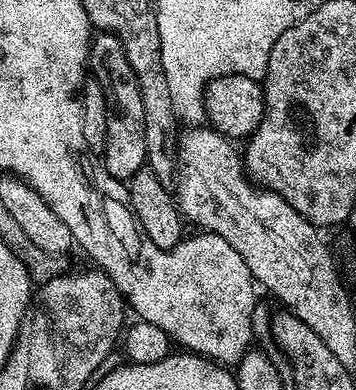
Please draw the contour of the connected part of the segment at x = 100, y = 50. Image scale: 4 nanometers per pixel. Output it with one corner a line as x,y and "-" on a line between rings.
99,32
92,37
87,60
90,73
97,84
101,84
101,92
105,92
105,104
109,112
109,132
105,136
101,164
109,176
130,180
147,164
145,107
141,105
141,88
137,84
137,76
129,64
129,56
125,56
123,41
112,34

